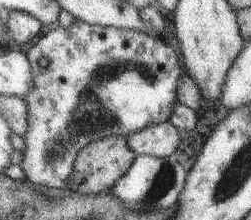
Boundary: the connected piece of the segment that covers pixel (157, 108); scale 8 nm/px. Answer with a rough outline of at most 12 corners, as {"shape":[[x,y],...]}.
{"shape":[[79,19],[27,51],[27,183],[168,122],[172,40]]}

